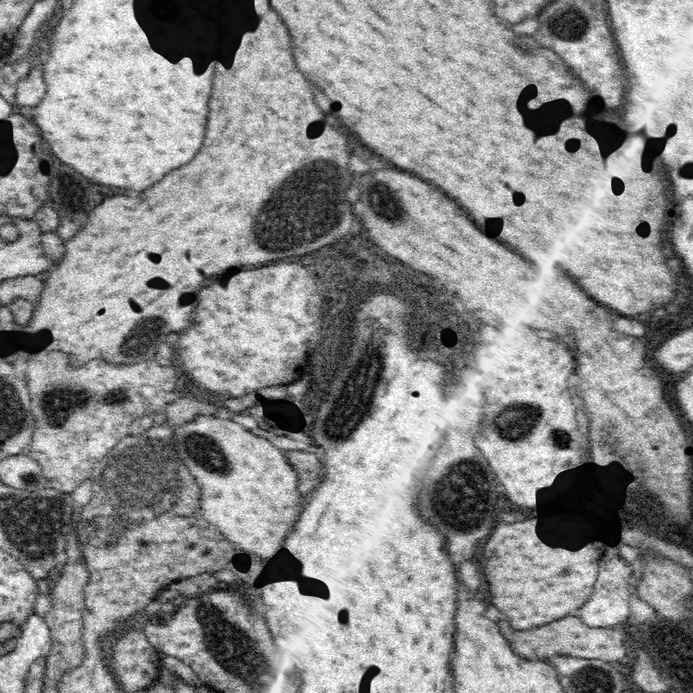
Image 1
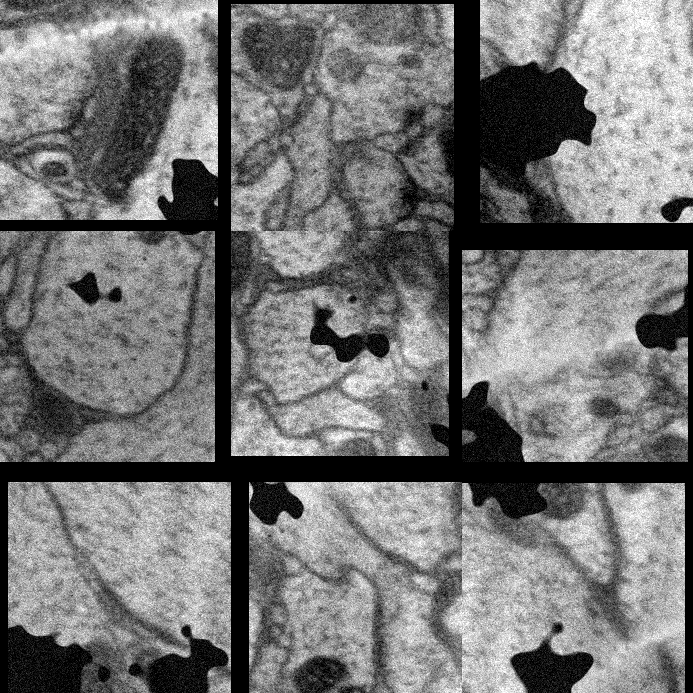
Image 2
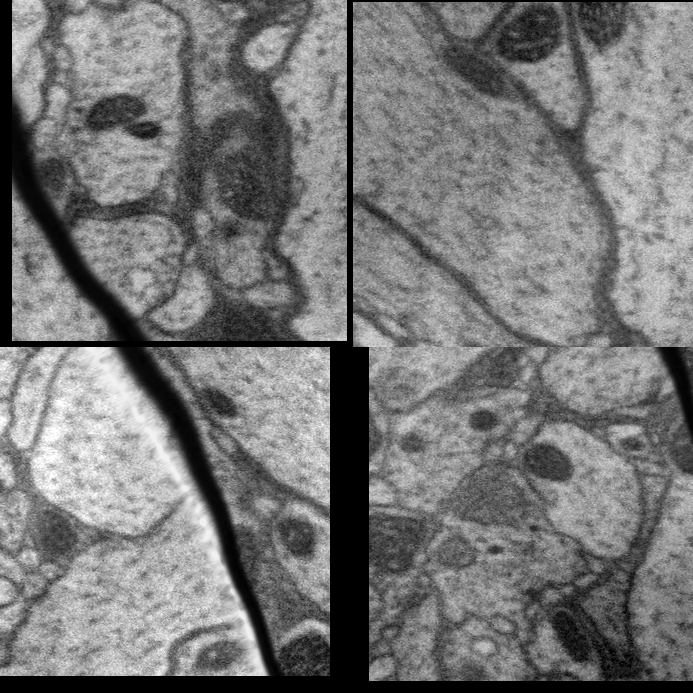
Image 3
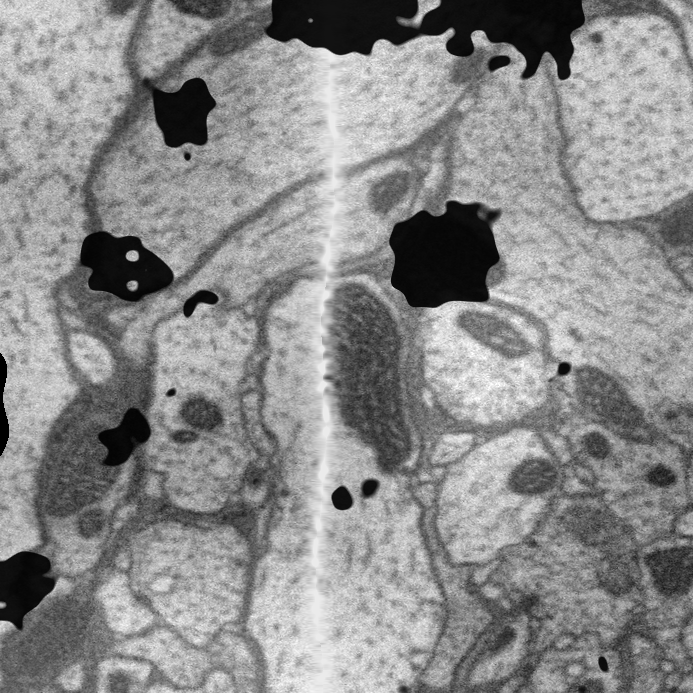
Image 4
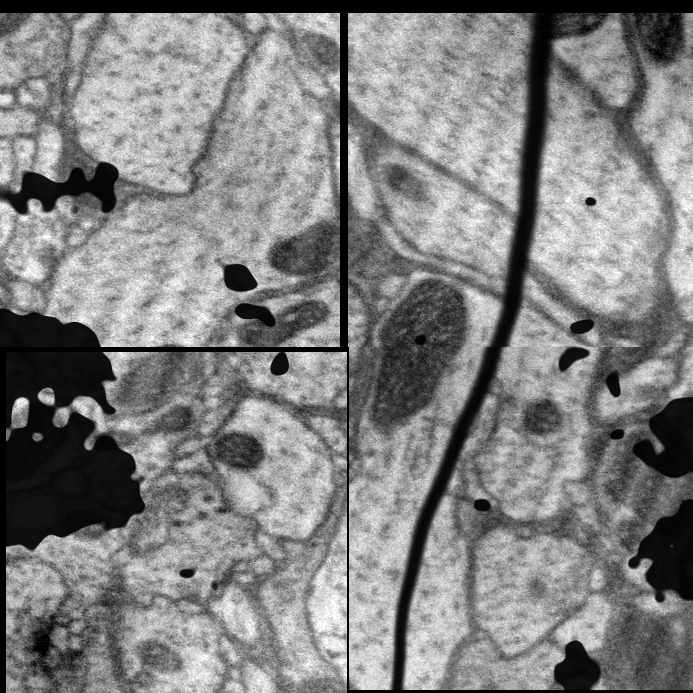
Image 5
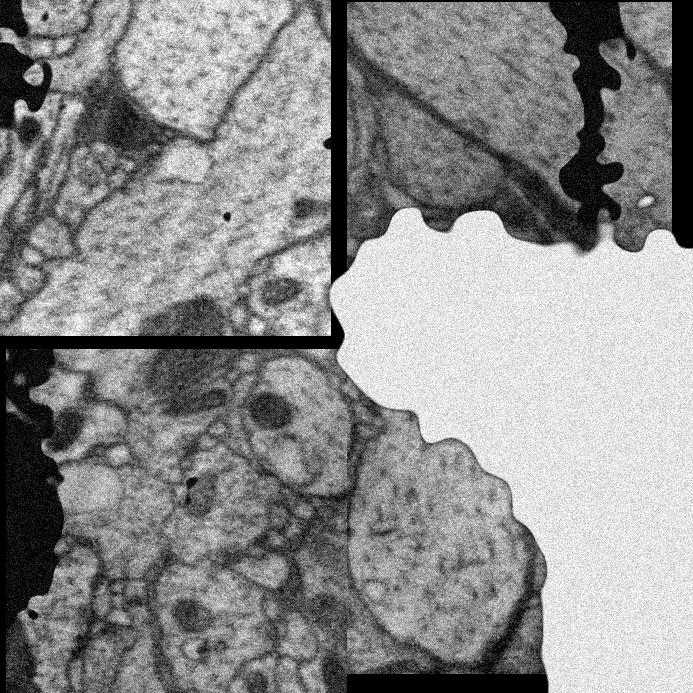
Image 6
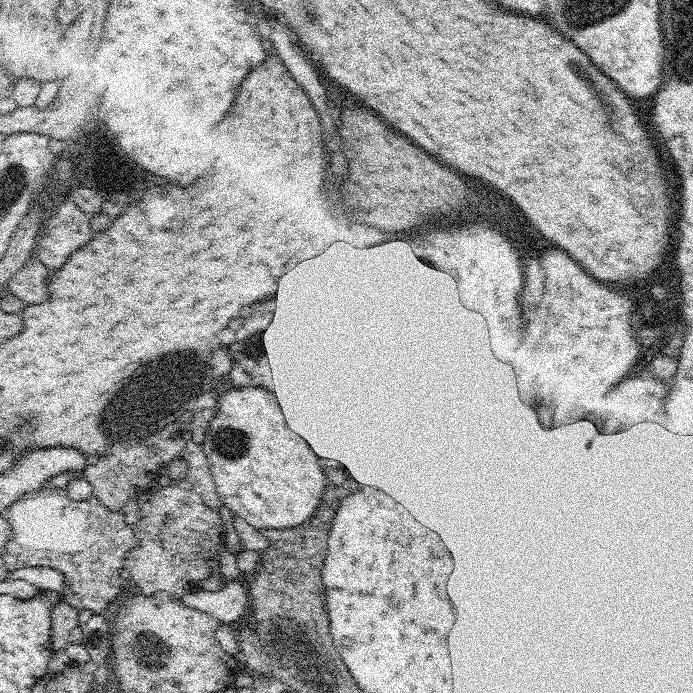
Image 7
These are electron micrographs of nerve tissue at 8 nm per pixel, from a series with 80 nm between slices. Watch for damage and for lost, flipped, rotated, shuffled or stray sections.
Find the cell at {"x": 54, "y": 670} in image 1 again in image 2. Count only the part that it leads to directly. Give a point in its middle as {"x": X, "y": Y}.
{"x": 311, "y": 152}

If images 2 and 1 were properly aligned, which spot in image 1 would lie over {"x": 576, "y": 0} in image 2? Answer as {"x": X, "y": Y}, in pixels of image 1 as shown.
{"x": 310, "y": 485}

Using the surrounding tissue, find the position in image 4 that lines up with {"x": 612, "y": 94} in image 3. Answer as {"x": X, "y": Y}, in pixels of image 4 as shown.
{"x": 115, "y": 41}

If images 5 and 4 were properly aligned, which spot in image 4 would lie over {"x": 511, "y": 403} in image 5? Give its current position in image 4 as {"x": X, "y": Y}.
{"x": 220, "y": 400}

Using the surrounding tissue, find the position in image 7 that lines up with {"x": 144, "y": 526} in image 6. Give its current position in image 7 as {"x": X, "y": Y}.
{"x": 100, "y": 559}

